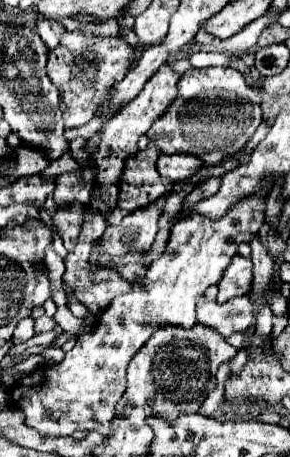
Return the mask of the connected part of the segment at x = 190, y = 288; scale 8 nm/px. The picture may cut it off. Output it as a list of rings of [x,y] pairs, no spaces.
[[[265,181],[261,183],[261,187],[263,189],[257,195],[245,197],[237,201],[233,207],[229,207],[225,217],[221,217],[219,221],[211,221],[209,217],[197,213],[179,219],[173,225],[165,253],[161,255],[161,259],[157,259],[157,263],[153,263],[153,267],[149,267],[143,285],[133,285],[129,293],[115,297],[111,305],[103,311],[95,329],[91,333],[81,335],[81,339],[77,339],[77,345],[65,355],[61,363],[51,367],[41,367],[35,373],[21,379],[19,407],[25,413],[25,423],[29,427],[35,427],[41,435],[53,435],[53,437],[71,435],[73,431],[99,431],[101,435],[107,435],[111,431],[115,405],[125,391],[125,371],[129,359],[133,359],[133,355],[139,351],[139,347],[145,345],[145,341],[151,337],[151,333],[157,327],[181,325],[185,329],[191,329],[195,325],[197,299],[207,291],[209,285],[221,281],[223,271],[229,267],[233,255],[237,253],[237,245],[243,241],[249,243],[265,221],[265,197],[271,191],[271,185]]]

